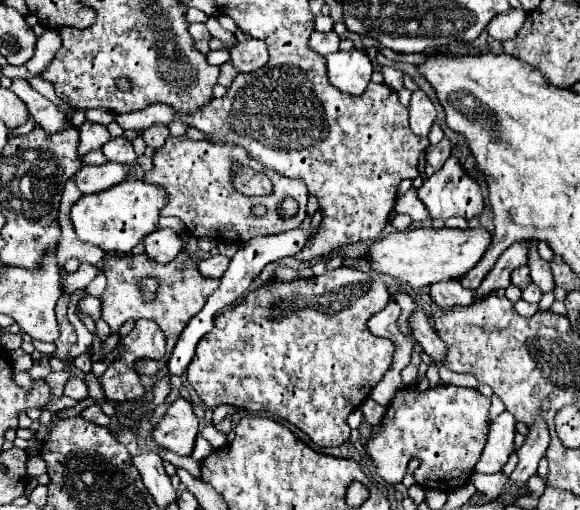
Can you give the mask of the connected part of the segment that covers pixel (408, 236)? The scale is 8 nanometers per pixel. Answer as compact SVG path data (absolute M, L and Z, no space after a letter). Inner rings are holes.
M484 227L476 229L408 229L408 231L396 231L388 237L374 241L370 249L370 265L374 275L390 275L414 289L432 285L436 281L450 281L464 277L486 253L486 249L492 243L492 233Z

